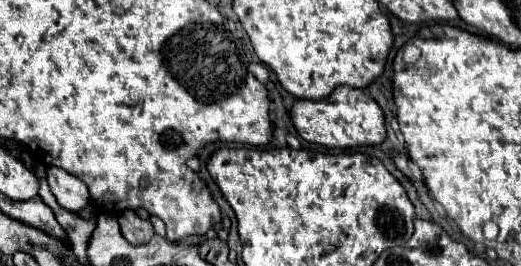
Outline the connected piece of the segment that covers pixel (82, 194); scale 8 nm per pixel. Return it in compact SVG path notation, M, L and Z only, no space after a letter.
M49 167L47 169L47 183L51 187L51 193L57 197L57 203L67 209L67 211L81 211L85 205L89 205L89 191L87 185L73 177L71 173L59 169L59 167Z

